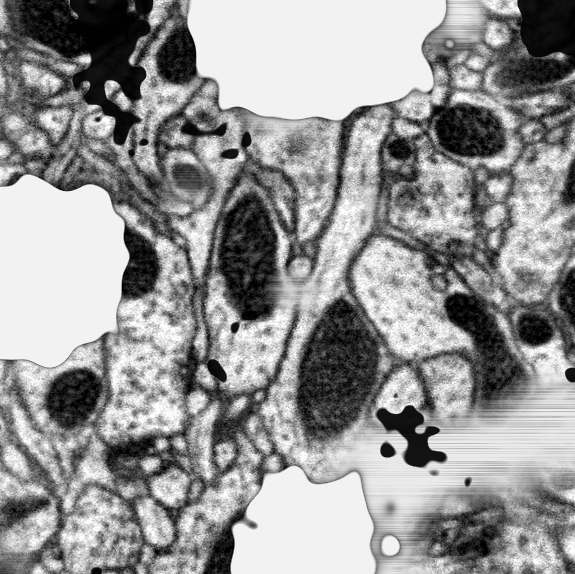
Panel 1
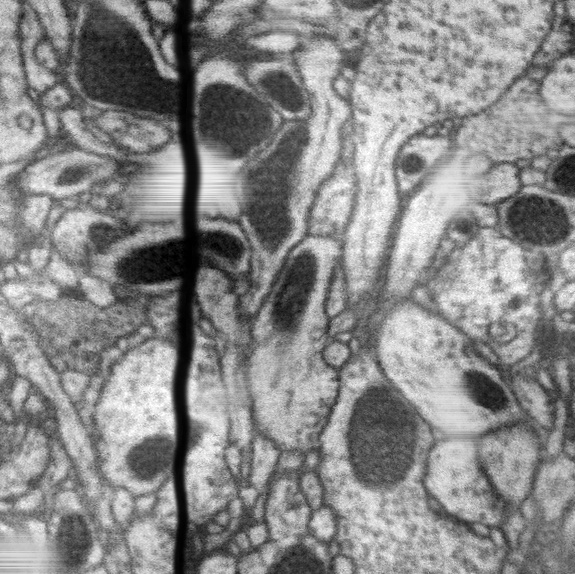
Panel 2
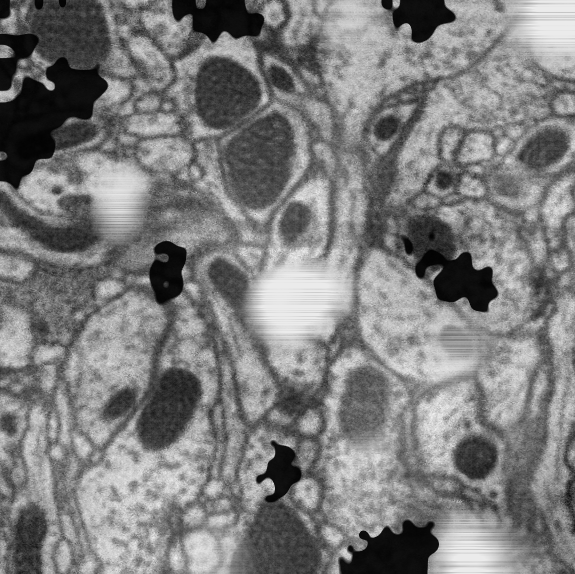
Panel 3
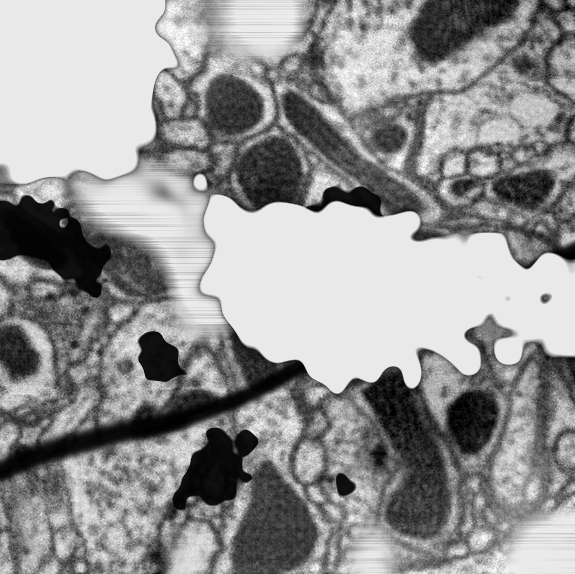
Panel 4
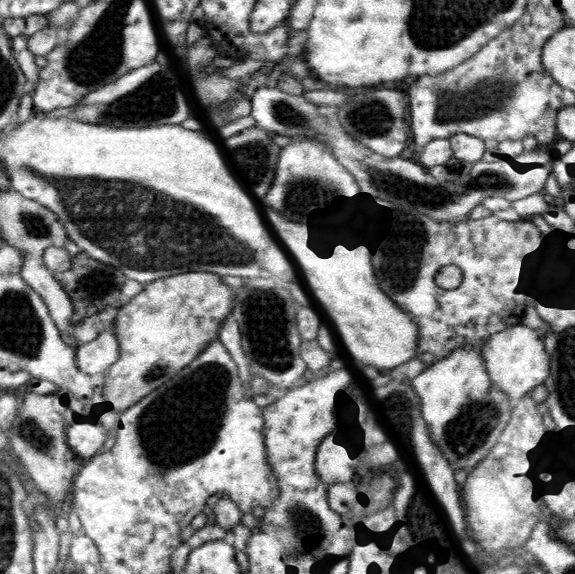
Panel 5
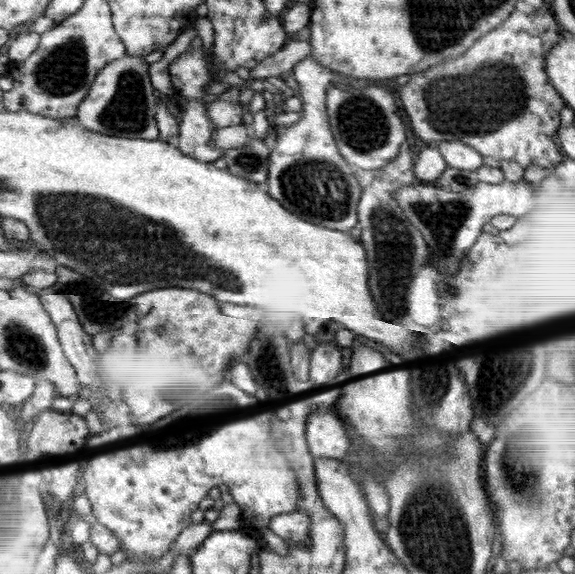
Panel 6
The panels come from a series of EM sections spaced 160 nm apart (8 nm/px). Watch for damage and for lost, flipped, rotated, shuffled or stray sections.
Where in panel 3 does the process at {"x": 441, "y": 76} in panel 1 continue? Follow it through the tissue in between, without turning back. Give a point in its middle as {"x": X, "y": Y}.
{"x": 477, "y": 147}

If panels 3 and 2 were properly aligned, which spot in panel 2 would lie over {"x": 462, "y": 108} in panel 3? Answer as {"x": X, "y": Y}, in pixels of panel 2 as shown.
{"x": 487, "y": 147}

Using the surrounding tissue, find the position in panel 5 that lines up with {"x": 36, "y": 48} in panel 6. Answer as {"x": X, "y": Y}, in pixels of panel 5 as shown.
{"x": 60, "y": 37}

